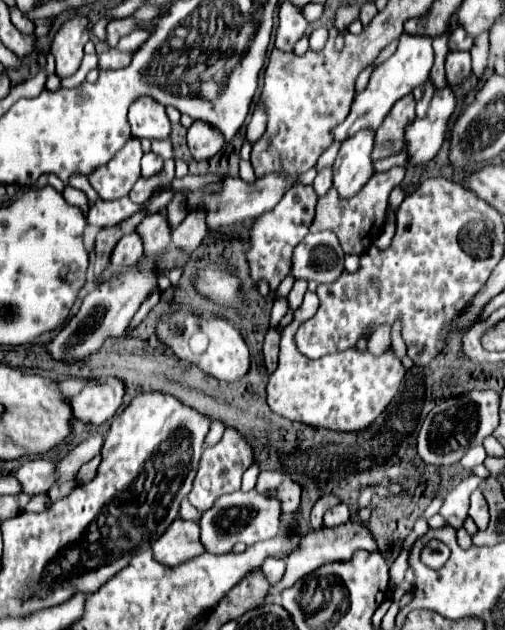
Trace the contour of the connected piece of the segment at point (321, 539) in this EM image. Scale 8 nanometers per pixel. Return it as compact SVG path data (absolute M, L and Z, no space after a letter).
M349 521L345 525L339 525L335 529L327 529L327 527L321 527L321 529L315 529L315 531L309 531L301 537L301 543L299 543L299 549L295 549L295 553L291 553L291 557L287 557L287 571L283 575L283 579L271 587L271 597L273 595L279 595L285 587L291 587L295 581L303 579L307 573L313 573L315 569L323 567L325 563L333 563L333 561L349 561L353 557L355 551L359 549L365 549L369 553L377 553L379 547L375 543L375 537L373 533L369 531L369 527L365 527L363 523L357 523L357 521Z

